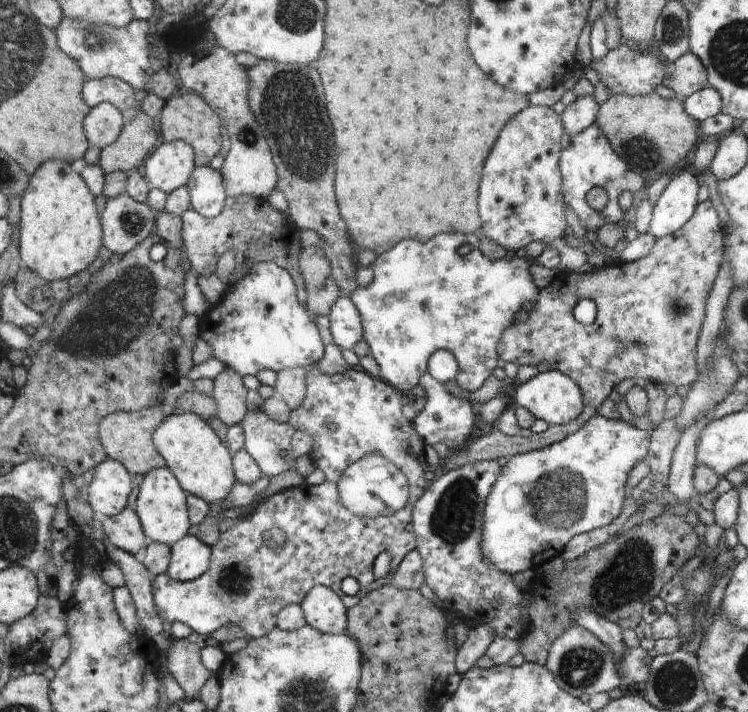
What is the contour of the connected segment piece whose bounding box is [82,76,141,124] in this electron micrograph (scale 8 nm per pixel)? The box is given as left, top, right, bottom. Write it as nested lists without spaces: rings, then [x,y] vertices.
[[[106,76],[89,79],[85,81],[83,88],[82,94],[88,106],[110,103],[121,112],[126,124],[132,122],[141,112],[141,106],[134,98],[134,89],[120,78]]]

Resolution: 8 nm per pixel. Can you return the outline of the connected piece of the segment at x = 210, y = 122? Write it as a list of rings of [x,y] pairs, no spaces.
[[[180,91],[179,96],[173,95],[166,100],[160,114],[160,130],[164,143],[184,141],[195,151],[196,165],[208,166],[210,160],[220,152],[222,146],[222,126],[216,111],[210,108],[200,96],[191,91]]]

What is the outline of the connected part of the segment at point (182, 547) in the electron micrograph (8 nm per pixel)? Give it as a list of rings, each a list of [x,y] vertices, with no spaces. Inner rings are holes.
[[[190,534],[171,546],[170,564],[166,574],[176,581],[193,581],[210,566],[210,548]]]

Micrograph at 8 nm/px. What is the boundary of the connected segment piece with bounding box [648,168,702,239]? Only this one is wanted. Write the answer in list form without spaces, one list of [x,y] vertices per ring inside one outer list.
[[[693,168],[676,171],[654,205],[648,233],[659,239],[666,235],[674,234],[676,230],[680,230],[692,218],[692,214],[694,214],[694,210],[698,206],[697,194],[701,184],[702,182]]]

